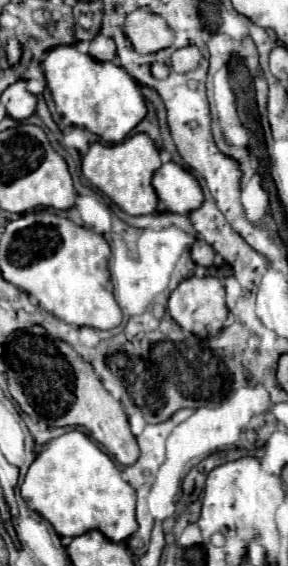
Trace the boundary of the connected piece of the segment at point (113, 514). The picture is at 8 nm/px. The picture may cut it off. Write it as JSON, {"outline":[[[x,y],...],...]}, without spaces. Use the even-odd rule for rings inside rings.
{"outline":[[[71,430],[51,442],[39,452],[35,462],[31,464],[23,486],[21,486],[21,498],[27,502],[27,506],[35,512],[39,512],[45,520],[53,524],[57,534],[61,536],[81,536],[89,530],[99,530],[105,534],[111,542],[127,540],[135,530],[135,490],[121,478],[121,472],[115,468],[111,458],[99,450],[99,446],[83,432]]]}

